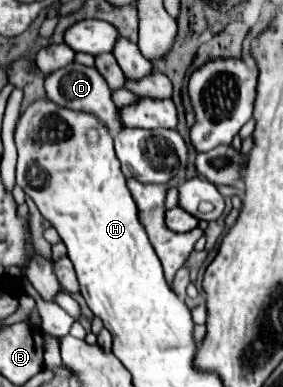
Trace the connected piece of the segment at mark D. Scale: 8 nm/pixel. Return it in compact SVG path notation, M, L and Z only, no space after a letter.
M70 63L70 65L66 65L62 69L56 69L50 75L46 75L44 87L46 87L48 97L54 103L66 105L70 109L78 109L78 111L86 111L86 113L98 115L98 119L108 125L112 135L116 135L116 131L120 127L120 123L118 123L118 109L116 109L116 105L112 101L110 87L106 85L106 79L100 77L96 67L86 67L86 65L80 65L80 63Z

